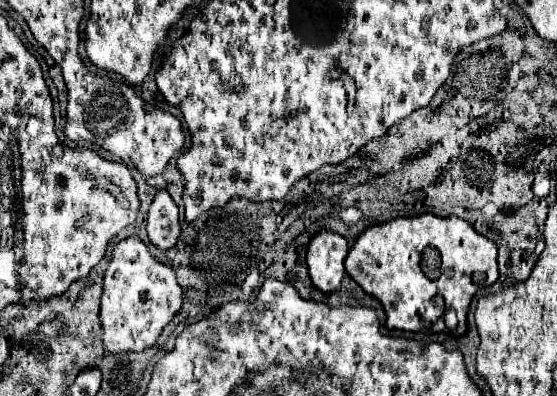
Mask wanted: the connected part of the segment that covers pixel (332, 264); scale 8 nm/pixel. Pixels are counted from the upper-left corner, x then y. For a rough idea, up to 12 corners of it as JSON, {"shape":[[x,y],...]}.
{"shape":[[326,230],[312,238],[306,264],[312,284],[340,290],[348,244]]}

